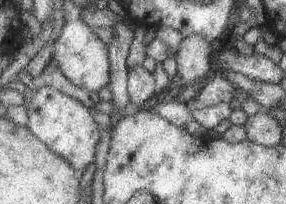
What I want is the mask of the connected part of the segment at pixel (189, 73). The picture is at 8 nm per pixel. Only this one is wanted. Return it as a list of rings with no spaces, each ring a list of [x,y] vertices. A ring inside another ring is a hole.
[[[198,34],[186,36],[174,55],[177,62],[177,76],[180,80],[184,80],[186,85],[204,82],[206,76],[212,75],[211,54],[212,42],[208,38]]]

